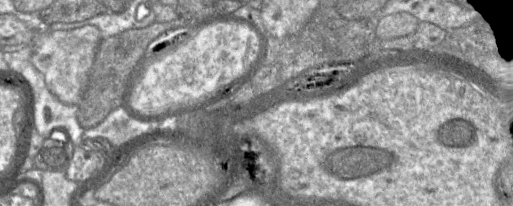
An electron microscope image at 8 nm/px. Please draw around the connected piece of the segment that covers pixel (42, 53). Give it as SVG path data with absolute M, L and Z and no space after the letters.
M93 25L72 30L44 29L36 33L31 62L43 74L50 92L62 103L77 106L80 104L100 42L100 30Z

